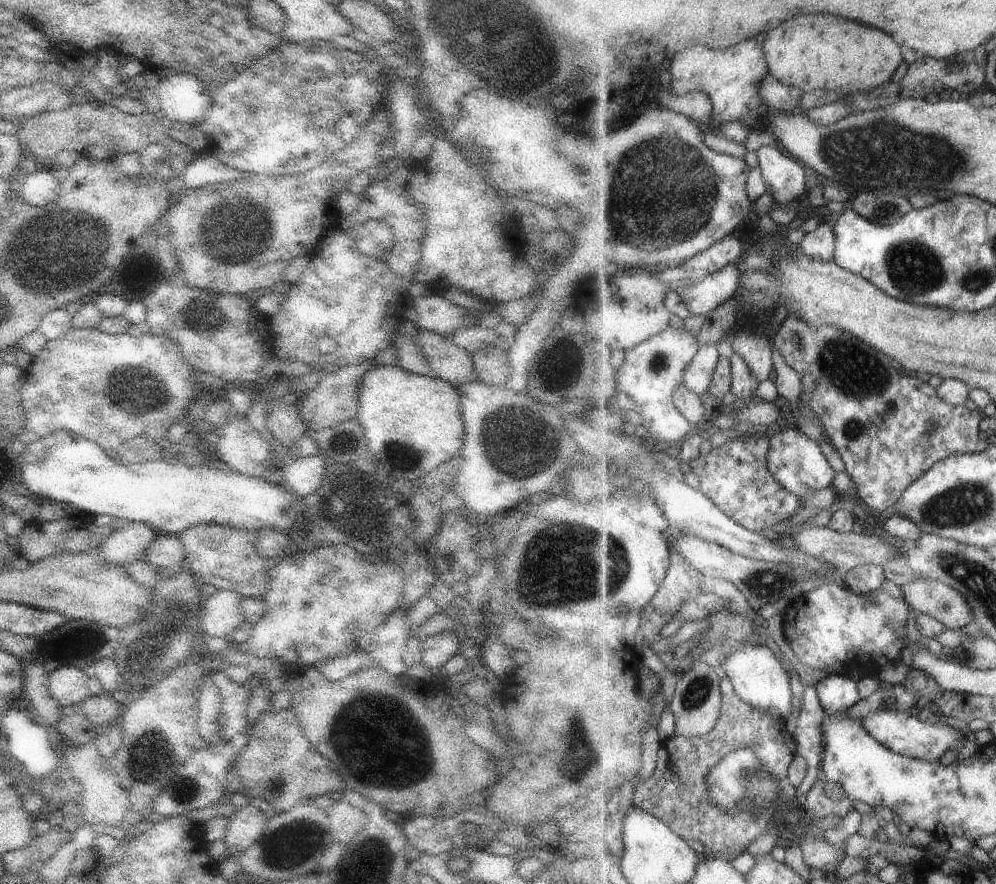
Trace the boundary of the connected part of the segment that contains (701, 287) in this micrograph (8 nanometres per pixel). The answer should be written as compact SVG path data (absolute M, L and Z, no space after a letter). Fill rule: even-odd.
M739 260L730 262L724 270L707 276L697 286L692 284L677 290L693 314L707 315L726 304L737 293L744 275L740 272L738 263Z

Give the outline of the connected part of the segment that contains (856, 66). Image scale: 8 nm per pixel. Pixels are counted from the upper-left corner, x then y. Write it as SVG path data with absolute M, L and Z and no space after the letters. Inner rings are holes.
M810 14L784 22L766 40L772 74L784 84L804 90L854 90L872 92L892 80L902 66L902 46L884 30L850 22L830 14Z

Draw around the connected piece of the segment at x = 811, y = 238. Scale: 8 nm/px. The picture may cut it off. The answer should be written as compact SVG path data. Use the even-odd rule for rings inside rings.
M823 219L820 226L804 236L799 249L812 258L834 262L837 244L834 228L833 219Z

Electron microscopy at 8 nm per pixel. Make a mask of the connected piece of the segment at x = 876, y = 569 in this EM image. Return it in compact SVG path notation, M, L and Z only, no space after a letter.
M866 563L846 571L847 588L859 595L871 595L888 580L884 565Z

